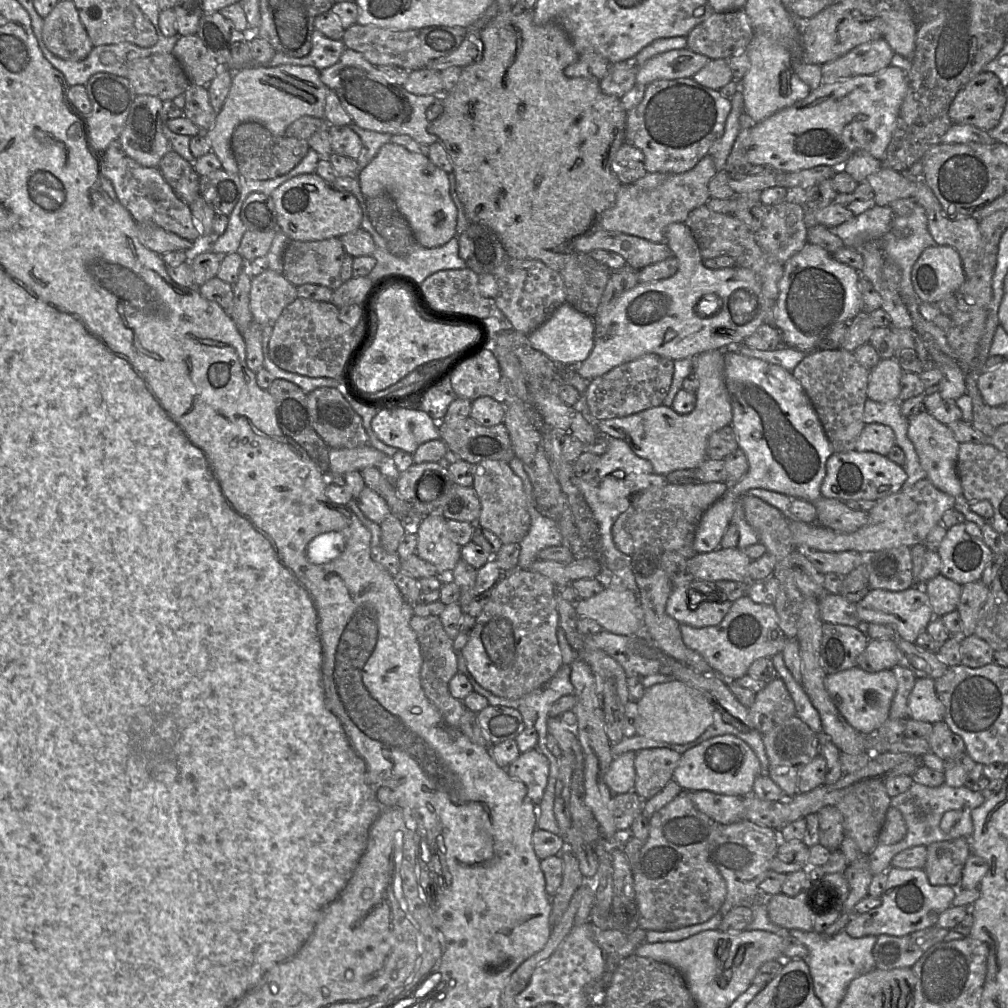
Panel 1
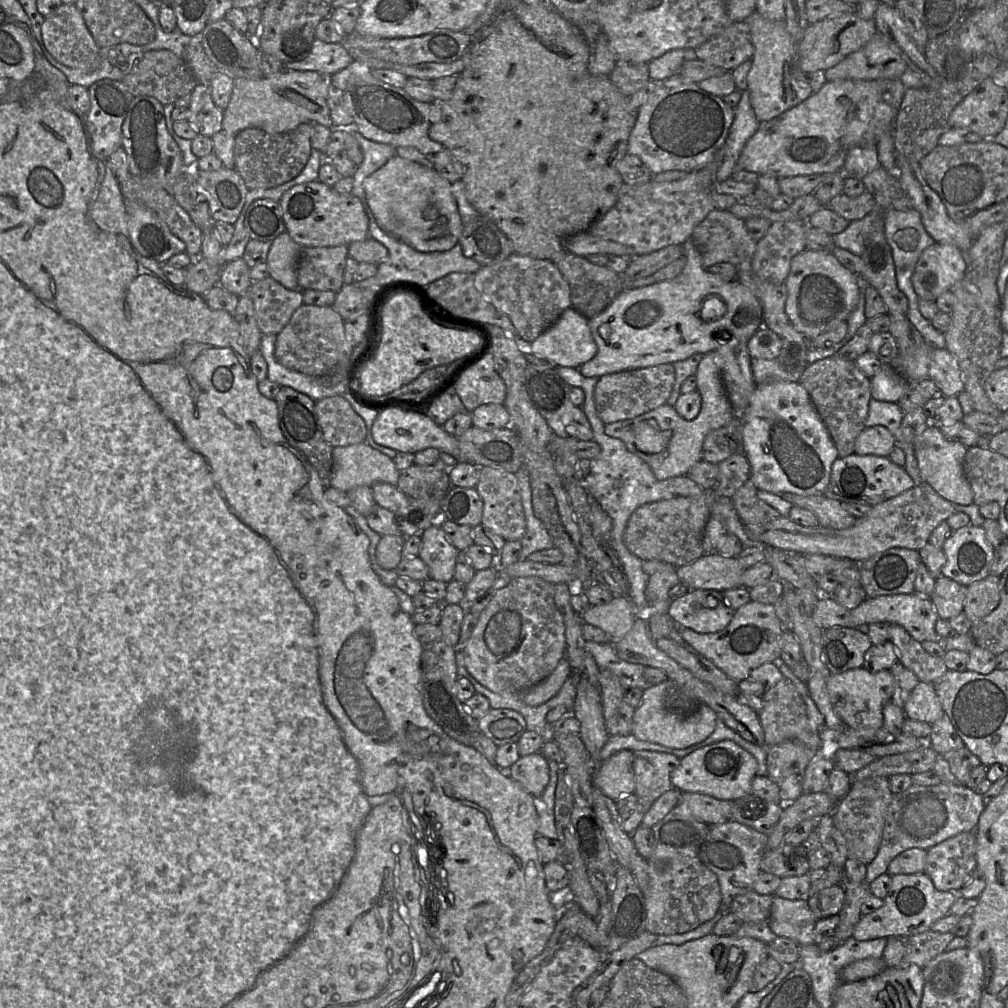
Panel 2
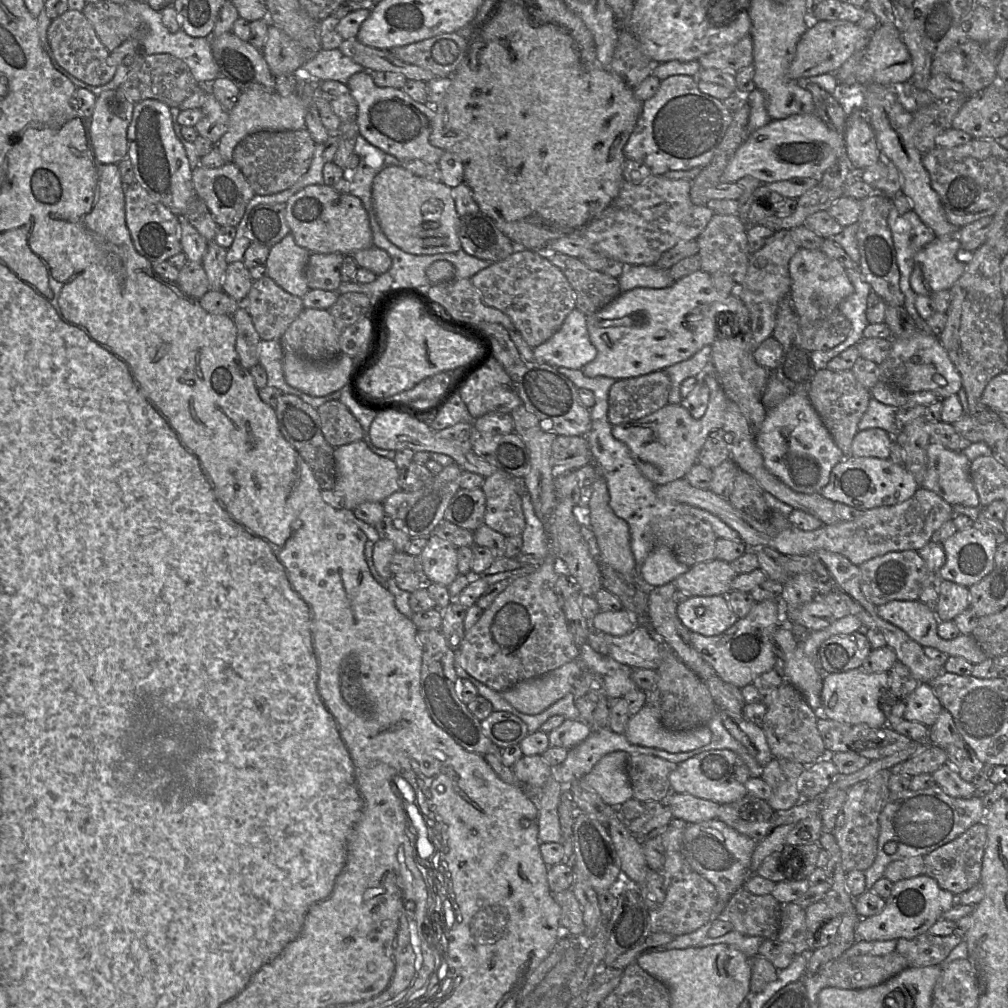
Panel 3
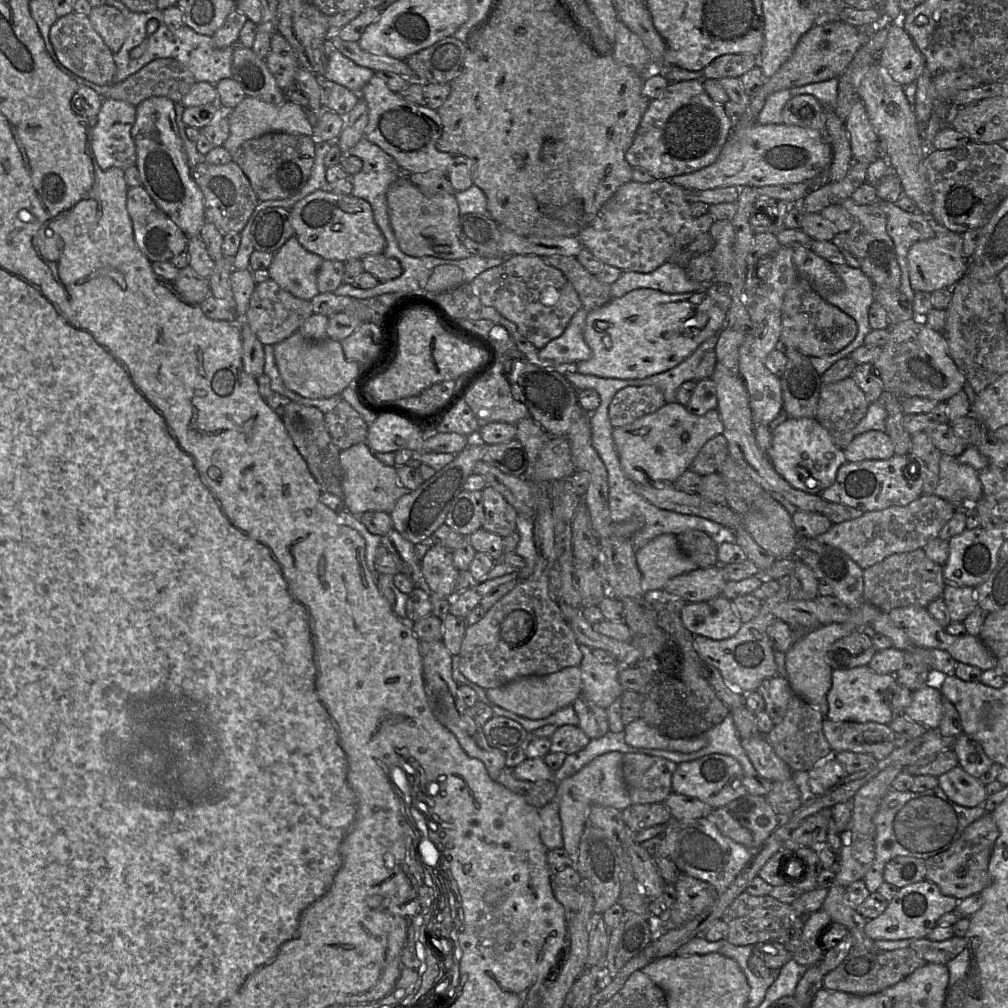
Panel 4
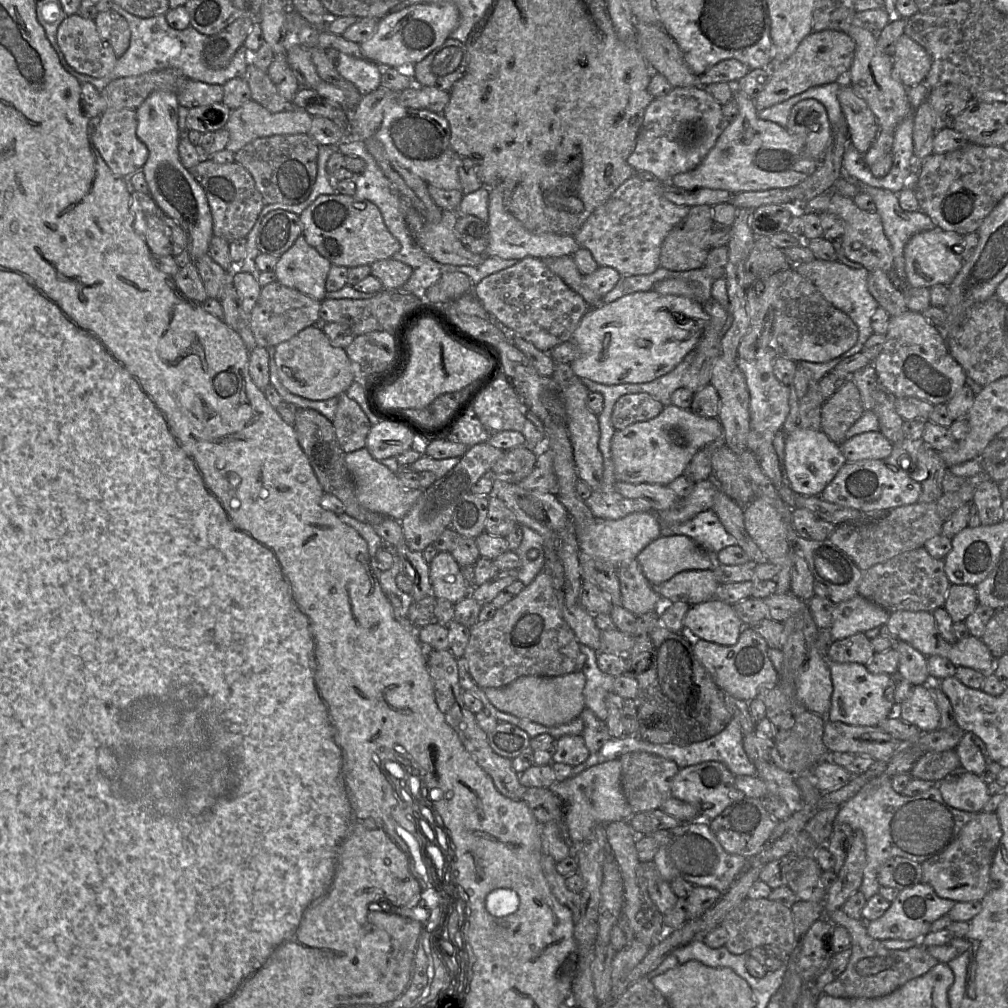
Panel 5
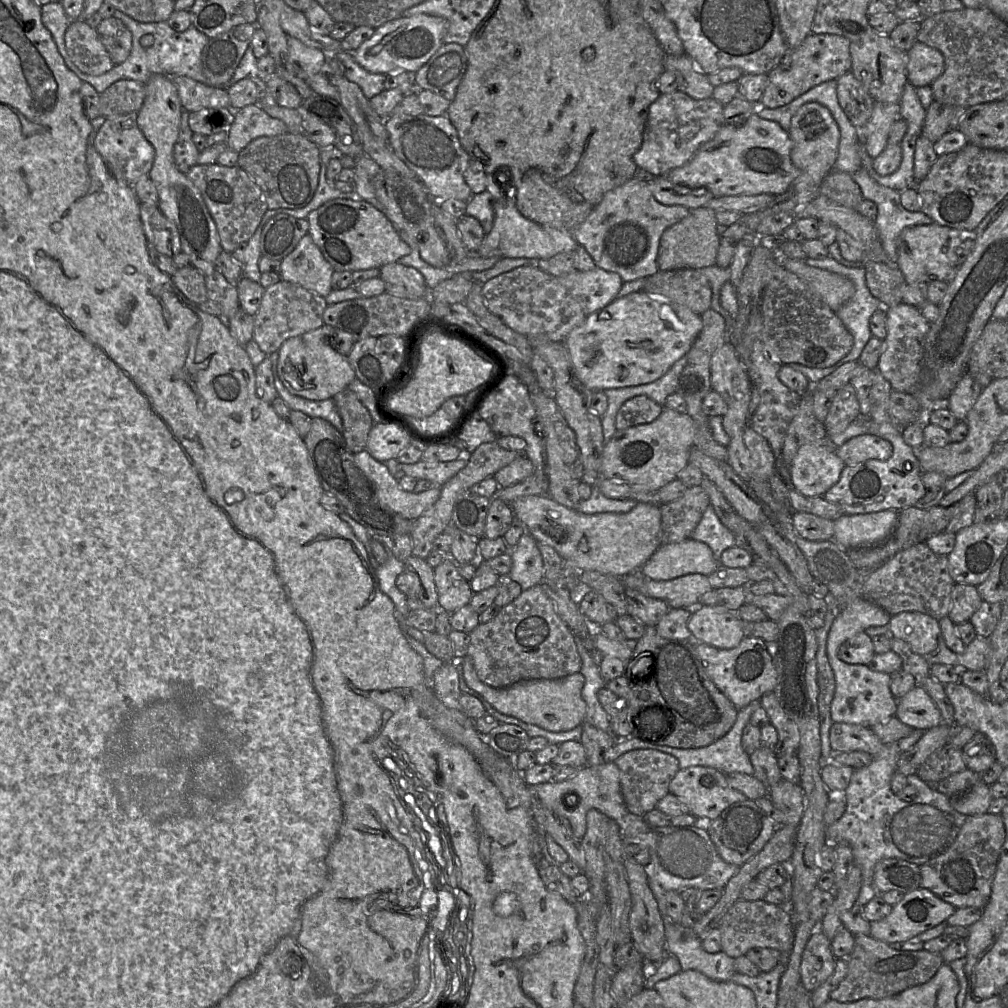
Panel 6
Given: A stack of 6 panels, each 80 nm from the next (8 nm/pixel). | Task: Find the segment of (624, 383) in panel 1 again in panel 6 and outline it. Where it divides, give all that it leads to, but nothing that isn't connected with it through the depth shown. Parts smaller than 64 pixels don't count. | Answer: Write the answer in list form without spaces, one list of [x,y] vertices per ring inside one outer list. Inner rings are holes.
[[[635,396],[627,400],[616,415],[616,428],[623,430],[629,427],[646,424],[657,419],[663,412],[664,406],[656,403],[647,396]]]

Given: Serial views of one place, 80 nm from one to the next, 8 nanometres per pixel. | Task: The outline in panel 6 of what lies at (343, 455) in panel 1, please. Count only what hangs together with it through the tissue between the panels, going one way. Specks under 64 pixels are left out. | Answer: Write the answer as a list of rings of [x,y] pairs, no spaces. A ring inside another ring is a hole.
[[[366,449],[354,455],[354,462],[370,481],[378,501],[407,520],[419,518],[440,497],[439,486],[421,493],[404,491],[387,466],[373,458]]]

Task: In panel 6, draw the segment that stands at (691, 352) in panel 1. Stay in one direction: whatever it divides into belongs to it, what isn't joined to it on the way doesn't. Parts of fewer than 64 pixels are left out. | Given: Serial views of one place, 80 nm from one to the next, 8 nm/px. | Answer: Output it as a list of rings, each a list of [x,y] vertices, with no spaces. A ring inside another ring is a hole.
[[[644,291],[616,298],[606,307],[587,315],[584,322],[574,328],[564,344],[573,369],[580,381],[592,391],[648,384],[661,378],[670,367],[685,356],[702,330],[701,315],[688,307],[665,297],[656,297]]]

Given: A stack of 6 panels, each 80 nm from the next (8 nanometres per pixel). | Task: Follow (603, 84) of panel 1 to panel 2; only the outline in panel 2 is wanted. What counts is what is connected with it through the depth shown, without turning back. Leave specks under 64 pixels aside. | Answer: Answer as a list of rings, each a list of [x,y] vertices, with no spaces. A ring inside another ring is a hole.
[[[618,61],[609,74],[611,82],[619,91],[630,97],[643,88],[650,79],[648,63]]]

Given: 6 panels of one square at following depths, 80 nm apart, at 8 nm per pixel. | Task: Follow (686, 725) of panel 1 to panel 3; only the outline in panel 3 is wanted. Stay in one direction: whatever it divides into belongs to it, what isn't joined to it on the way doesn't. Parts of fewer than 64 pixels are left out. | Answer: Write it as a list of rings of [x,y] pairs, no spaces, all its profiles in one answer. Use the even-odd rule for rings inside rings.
[[[647,703],[637,714],[630,717],[624,735],[631,744],[670,753],[695,750],[707,745],[712,738],[708,725],[681,732],[667,730],[658,719],[654,708]]]

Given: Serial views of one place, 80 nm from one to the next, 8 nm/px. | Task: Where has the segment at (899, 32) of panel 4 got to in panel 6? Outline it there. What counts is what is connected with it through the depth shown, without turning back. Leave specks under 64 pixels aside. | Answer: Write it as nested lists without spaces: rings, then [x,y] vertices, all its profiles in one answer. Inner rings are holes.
[[[919,41],[907,51],[907,55],[907,81],[916,88],[931,86],[945,69],[943,54]]]

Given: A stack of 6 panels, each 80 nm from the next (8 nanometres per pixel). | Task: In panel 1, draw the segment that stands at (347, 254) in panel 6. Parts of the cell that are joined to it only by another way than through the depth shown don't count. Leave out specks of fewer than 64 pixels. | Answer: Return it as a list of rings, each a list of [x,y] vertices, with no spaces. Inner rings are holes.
[[[316,173],[291,178],[270,195],[277,212],[277,223],[289,240],[320,241],[340,238],[361,226],[362,209],[351,192],[334,189]]]

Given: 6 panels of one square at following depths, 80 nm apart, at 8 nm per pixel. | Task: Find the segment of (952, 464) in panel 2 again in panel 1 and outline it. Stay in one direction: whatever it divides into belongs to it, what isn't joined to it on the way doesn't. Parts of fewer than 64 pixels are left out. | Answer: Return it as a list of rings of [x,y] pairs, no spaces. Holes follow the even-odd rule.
[[[922,411],[908,420],[908,438],[913,443],[921,467],[927,474],[926,479],[930,480],[941,491],[953,496],[957,500],[963,500],[962,486],[957,473],[960,443],[947,425],[937,421],[927,411]]]

